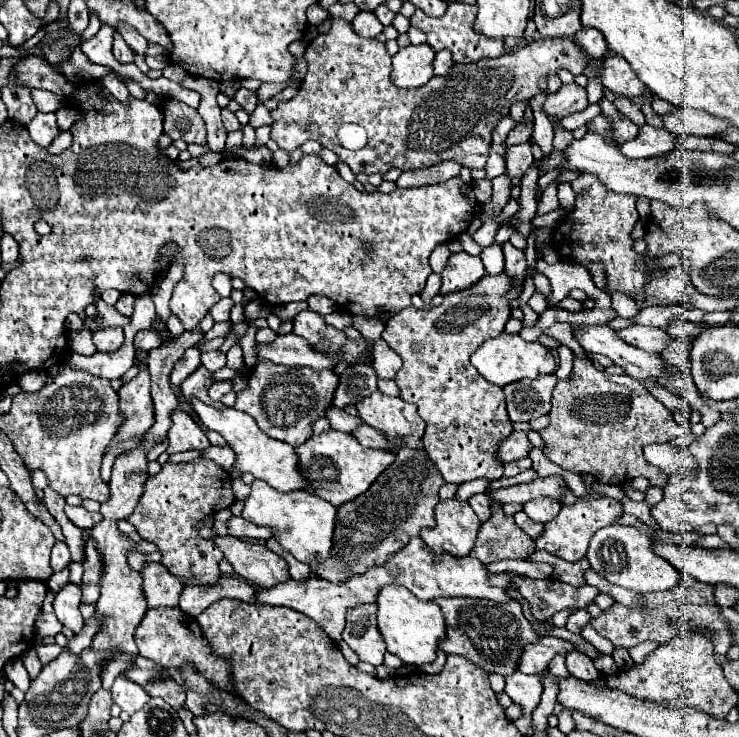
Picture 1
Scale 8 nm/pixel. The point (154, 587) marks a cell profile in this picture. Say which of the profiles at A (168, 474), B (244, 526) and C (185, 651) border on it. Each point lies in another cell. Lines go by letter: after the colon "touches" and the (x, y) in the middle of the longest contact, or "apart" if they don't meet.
A: touches (172, 573)
B: apart
C: touches (163, 606)

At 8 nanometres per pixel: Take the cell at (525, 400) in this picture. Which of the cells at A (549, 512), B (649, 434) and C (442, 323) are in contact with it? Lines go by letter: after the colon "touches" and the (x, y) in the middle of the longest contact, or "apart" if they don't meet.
A: apart
B: touches (550, 397)
C: touches (506, 405)

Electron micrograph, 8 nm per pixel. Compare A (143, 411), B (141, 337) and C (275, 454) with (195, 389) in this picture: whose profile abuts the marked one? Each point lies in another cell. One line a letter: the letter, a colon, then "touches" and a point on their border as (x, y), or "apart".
A: apart
B: apart
C: touches (205, 402)

